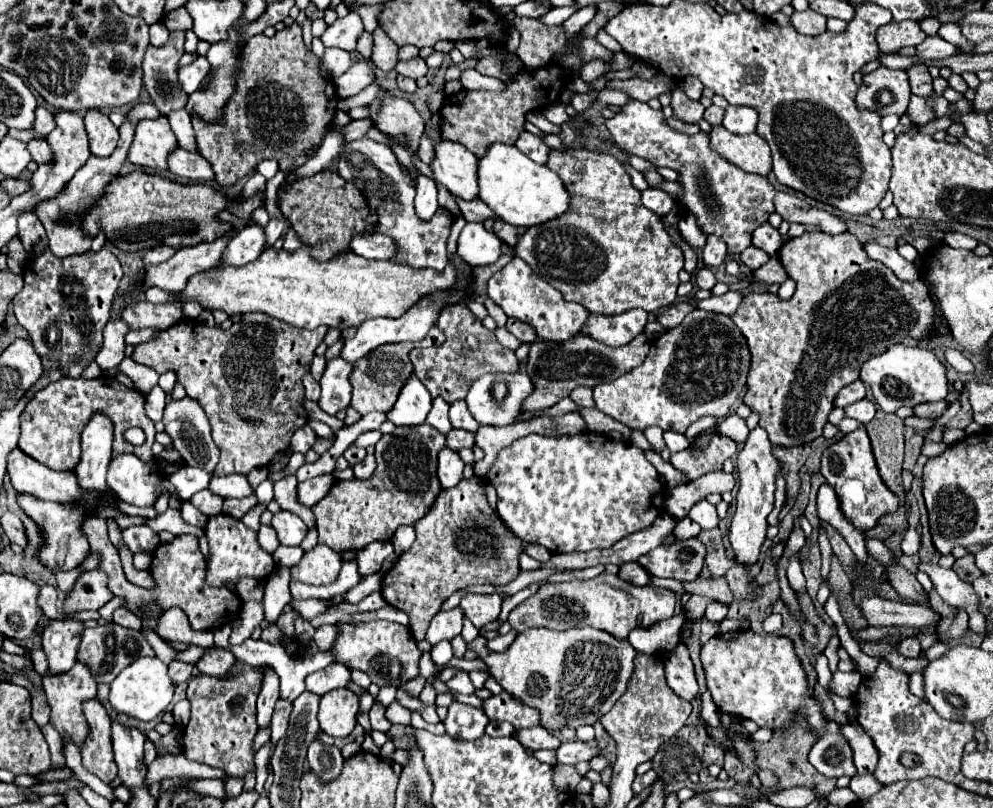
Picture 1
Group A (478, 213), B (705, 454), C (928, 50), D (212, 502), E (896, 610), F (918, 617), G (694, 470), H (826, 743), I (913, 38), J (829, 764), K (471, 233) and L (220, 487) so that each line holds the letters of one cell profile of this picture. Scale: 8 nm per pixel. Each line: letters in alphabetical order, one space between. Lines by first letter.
A
B G
C
D
E F
H J
I
K
L

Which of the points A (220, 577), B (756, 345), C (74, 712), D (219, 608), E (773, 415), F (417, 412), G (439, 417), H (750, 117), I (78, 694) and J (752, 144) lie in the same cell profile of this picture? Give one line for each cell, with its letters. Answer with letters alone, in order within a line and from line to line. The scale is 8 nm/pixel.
A
B E
C I
D
F
G
H
J

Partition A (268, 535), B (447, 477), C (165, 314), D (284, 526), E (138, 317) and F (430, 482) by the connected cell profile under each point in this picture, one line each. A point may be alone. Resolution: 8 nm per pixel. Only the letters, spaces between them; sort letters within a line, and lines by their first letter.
A
B
C E
D
F

